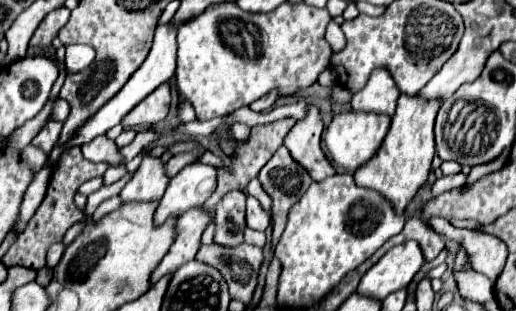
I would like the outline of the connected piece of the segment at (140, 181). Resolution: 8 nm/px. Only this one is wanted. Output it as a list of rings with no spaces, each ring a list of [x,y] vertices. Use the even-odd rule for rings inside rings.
[[[144,154],[142,164],[138,166],[138,170],[130,178],[130,182],[122,188],[120,200],[122,200],[122,204],[160,200],[168,180],[170,178],[164,172],[164,164],[158,158]]]

